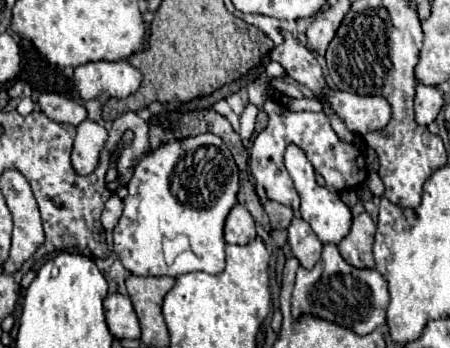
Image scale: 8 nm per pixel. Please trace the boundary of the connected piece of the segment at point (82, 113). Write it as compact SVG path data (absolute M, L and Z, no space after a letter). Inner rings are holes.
M43 92L39 94L39 108L43 110L43 114L47 118L51 118L53 122L63 122L63 124L72 124L78 126L87 118L87 110L71 98L65 98L61 94L53 94L53 92Z

